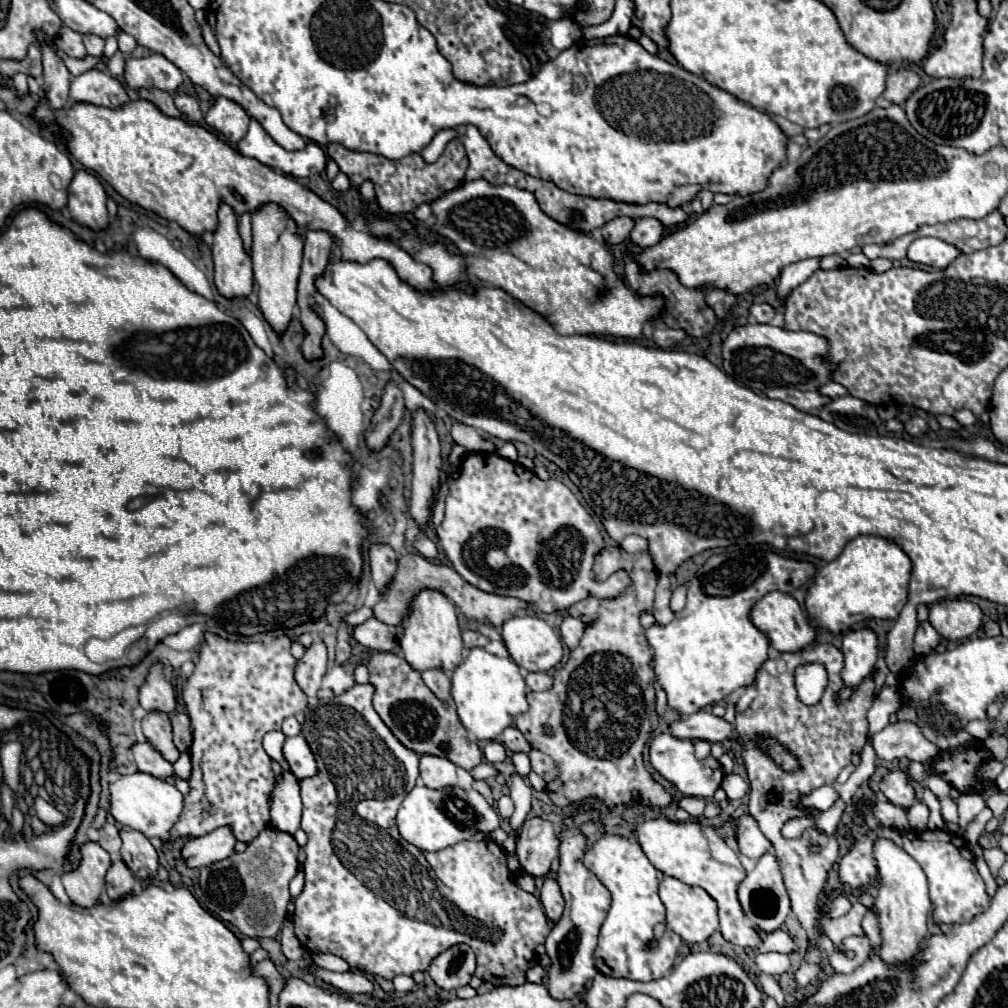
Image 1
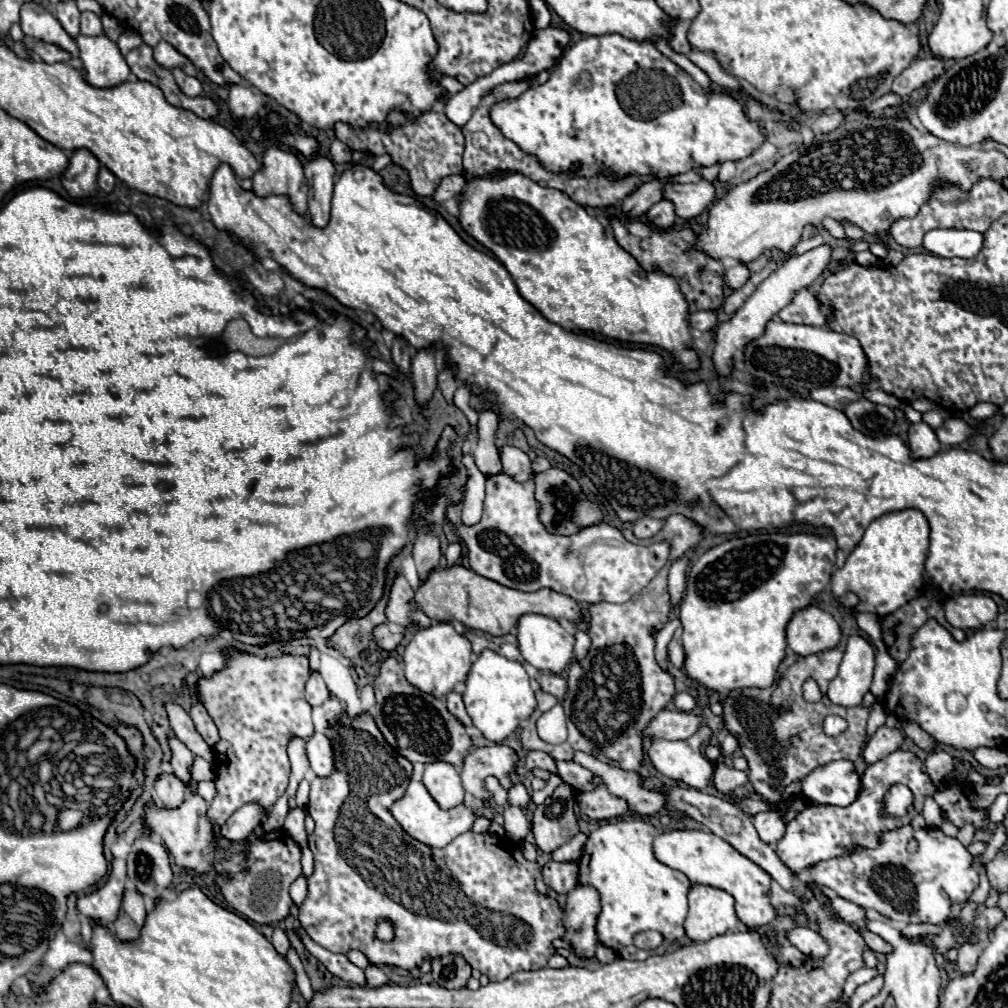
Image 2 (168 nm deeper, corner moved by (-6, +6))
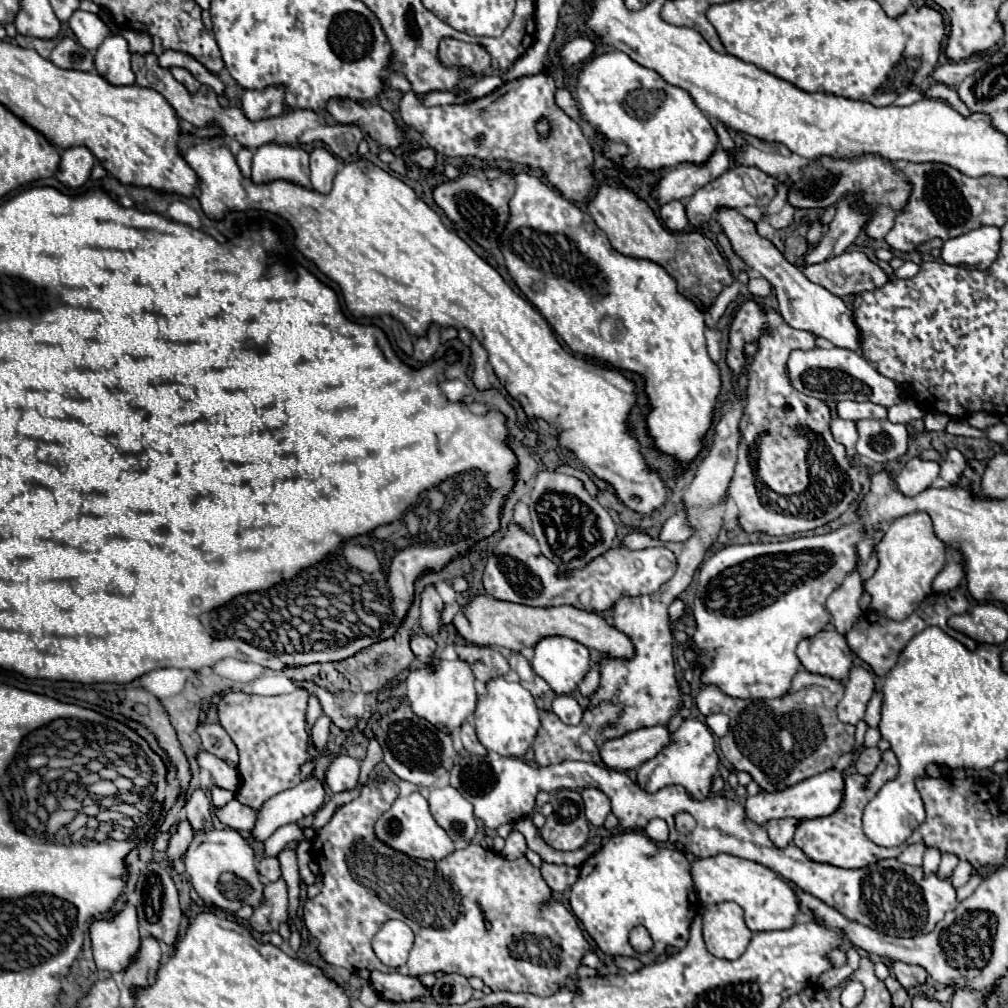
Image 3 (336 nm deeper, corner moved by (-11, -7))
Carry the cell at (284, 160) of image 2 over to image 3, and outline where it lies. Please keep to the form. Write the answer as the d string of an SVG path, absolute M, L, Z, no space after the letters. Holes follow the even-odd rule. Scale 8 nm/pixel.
M263 144L253 154L251 180L271 182L277 178L289 178L301 186L309 186L309 154L301 146L287 144Z

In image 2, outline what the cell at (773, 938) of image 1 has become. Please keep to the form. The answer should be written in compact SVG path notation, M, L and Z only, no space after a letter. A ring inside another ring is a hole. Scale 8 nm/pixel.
M794 927L788 931L786 937L794 947L798 947L808 957L824 957L828 953L828 945L824 945L824 939L814 929Z

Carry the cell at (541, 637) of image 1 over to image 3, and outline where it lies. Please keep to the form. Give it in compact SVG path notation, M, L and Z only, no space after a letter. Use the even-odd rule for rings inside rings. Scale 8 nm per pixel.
M543 638L535 646L533 670L555 694L571 694L589 672L589 650L571 638Z

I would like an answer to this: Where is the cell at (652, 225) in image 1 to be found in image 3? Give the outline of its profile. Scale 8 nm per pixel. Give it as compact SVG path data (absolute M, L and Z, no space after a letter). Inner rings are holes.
M671 200L667 204L661 206L661 220L665 224L665 228L669 228L671 232L681 232L687 228L687 216L685 216L685 206L679 200Z

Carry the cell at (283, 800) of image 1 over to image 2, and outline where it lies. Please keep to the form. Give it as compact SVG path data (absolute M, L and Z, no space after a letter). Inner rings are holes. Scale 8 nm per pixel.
M294 807L288 811L286 815L286 821L284 821L284 829L290 833L290 837L300 845L300 847L306 847L306 841L308 841L308 835L304 831L304 809L300 807Z

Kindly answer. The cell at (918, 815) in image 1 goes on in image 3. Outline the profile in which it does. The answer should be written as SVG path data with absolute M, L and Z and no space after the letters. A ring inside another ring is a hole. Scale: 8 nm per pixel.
M911 844L907 850L903 850L903 852L897 856L897 860L903 862L903 864L909 864L909 866L921 866L923 852L925 852L925 846L921 846L921 844Z

